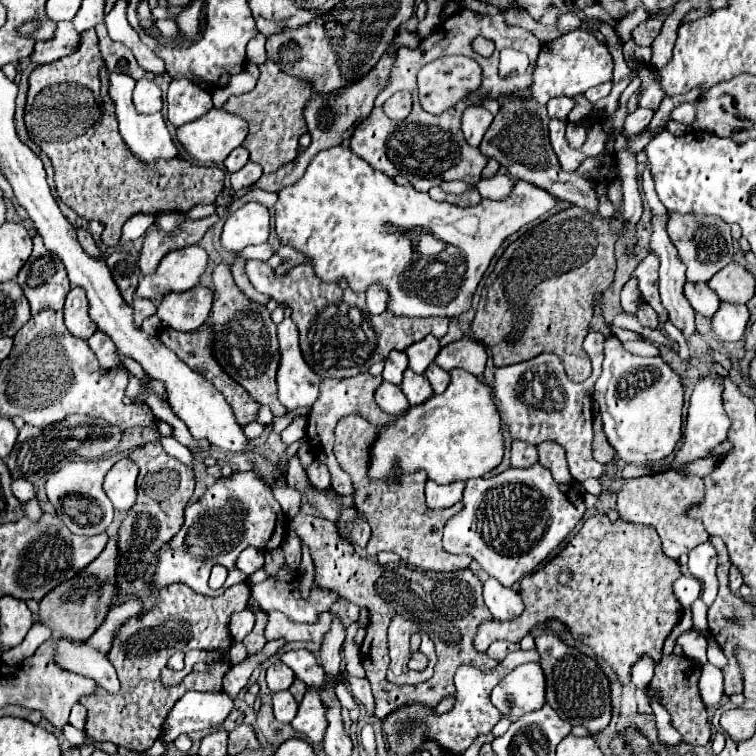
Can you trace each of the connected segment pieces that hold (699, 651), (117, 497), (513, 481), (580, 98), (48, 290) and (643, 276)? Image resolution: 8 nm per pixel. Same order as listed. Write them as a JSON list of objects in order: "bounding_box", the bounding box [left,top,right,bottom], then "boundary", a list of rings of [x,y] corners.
[{"bounding_box":[676,630,708,664],"boundary":[[[686,630],[678,636],[676,644],[680,644],[684,648],[684,656],[698,662],[698,664],[706,664],[706,648],[708,648],[708,640],[698,634],[696,630]]]},{"bounding_box":[104,458,138,510],"boundary":[[[124,458],[112,466],[104,480],[104,492],[108,494],[114,510],[130,510],[136,502],[136,478],[138,468],[130,458]]]},{"bounding_box":[442,464,586,586],"boundary":[[[534,464],[530,468],[518,470],[508,468],[490,478],[472,478],[464,488],[464,508],[460,514],[452,516],[444,526],[442,546],[450,554],[468,554],[472,556],[484,572],[494,576],[502,586],[514,586],[520,578],[536,570],[548,556],[554,552],[566,536],[582,520],[586,508],[578,492],[564,492],[564,486],[556,484],[548,468]]]},{"bounding_box":[568,94,594,123],"boundary":[[[583,94],[575,96],[573,99],[576,101],[576,106],[569,113],[568,121],[577,123],[593,112],[594,105]]]},{"bounding_box":[16,234,70,314],"boundary":[[[40,234],[34,236],[34,250],[16,276],[16,282],[22,286],[32,314],[40,310],[62,310],[70,290],[62,260],[46,250]]]},{"bounding_box":[634,254,668,322],"boundary":[[[648,254],[638,268],[634,270],[634,276],[638,278],[638,286],[640,292],[644,296],[644,300],[658,312],[660,322],[664,322],[668,318],[668,314],[664,312],[664,306],[660,304],[660,294],[658,294],[658,262],[654,254]]]}]

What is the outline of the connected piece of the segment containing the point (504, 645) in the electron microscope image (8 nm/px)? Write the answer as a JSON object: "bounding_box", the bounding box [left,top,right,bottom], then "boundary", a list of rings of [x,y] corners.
{"bounding_box":[488,640,520,662],"boundary":[[[496,640],[496,642],[488,648],[488,656],[494,658],[494,660],[498,660],[498,662],[502,662],[512,650],[518,650],[518,648],[520,648],[520,644],[512,644],[512,642],[508,642],[508,640]]]}

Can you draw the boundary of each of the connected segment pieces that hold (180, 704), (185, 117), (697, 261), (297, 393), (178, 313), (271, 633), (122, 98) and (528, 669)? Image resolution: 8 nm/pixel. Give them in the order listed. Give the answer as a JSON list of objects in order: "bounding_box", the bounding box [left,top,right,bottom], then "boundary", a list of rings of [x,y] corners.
[{"bounding_box":[160,692,232,742],"boundary":[[[186,692],[166,716],[160,740],[174,742],[180,734],[218,728],[230,710],[232,700],[224,692]]]},{"bounding_box":[166,78,212,128],"boundary":[[[184,78],[170,82],[166,102],[168,102],[168,120],[176,128],[186,122],[198,120],[212,108],[212,96]]]},{"bounding_box":[666,212,734,282],"boundary":[[[672,212],[666,230],[678,250],[680,260],[686,264],[686,278],[690,282],[708,282],[718,270],[722,270],[726,264],[732,262],[734,248],[730,226],[718,216],[680,216]]]},{"bounding_box":[278,320,320,410],"boundary":[[[292,320],[278,324],[278,346],[280,346],[280,364],[278,364],[278,400],[288,408],[296,410],[310,406],[318,398],[320,378],[304,364],[300,346],[298,346],[298,328]]]},{"bounding_box":[156,284,212,332],"boundary":[[[200,284],[180,294],[172,292],[166,294],[158,304],[156,316],[162,320],[162,326],[190,332],[192,328],[200,328],[200,324],[204,324],[210,316],[212,298],[212,290]]]},{"bounding_box":[266,611,330,644],"boundary":[[[278,611],[268,612],[268,616],[266,638],[268,640],[284,638],[286,642],[302,640],[302,642],[320,644],[322,634],[324,634],[324,630],[328,630],[328,622],[330,622],[328,614],[320,614],[318,622],[312,622],[312,624],[294,623]]]},{"bounding_box":[110,74,178,166],"boundary":[[[110,74],[110,98],[114,100],[116,106],[116,118],[120,124],[120,136],[126,142],[128,150],[132,152],[132,156],[136,160],[140,160],[142,164],[150,166],[158,160],[170,160],[176,158],[178,150],[170,138],[170,132],[166,128],[166,122],[162,118],[160,112],[156,114],[140,114],[136,112],[134,104],[132,104],[132,88],[134,88],[134,80],[128,78],[126,74]]]},{"bounding_box":[492,662,544,720],"boundary":[[[530,662],[514,668],[504,676],[492,690],[492,704],[510,720],[516,720],[528,712],[540,710],[544,706],[544,674],[540,664]]]}]

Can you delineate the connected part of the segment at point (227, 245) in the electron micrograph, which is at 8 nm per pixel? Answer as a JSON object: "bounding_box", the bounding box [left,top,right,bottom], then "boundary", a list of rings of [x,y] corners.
{"bounding_box":[220,202,270,252],"boundary":[[[248,202],[226,218],[220,242],[228,252],[240,252],[250,244],[264,244],[270,232],[270,214],[264,206]]]}

